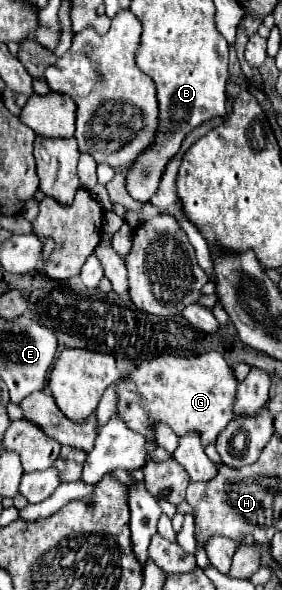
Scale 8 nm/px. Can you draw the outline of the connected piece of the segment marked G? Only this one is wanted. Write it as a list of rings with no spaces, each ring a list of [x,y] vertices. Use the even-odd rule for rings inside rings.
[[[209,351],[209,353],[197,355],[197,357],[161,355],[153,361],[141,363],[127,379],[121,379],[117,383],[117,389],[115,389],[117,391],[117,417],[123,419],[131,431],[135,431],[147,439],[147,455],[157,447],[153,431],[151,431],[157,423],[169,425],[177,437],[183,437],[187,433],[199,433],[203,447],[207,447],[209,443],[215,443],[217,435],[233,419],[231,407],[233,407],[237,385],[239,383],[235,379],[231,367],[223,359],[223,355],[219,355],[217,351]]]

